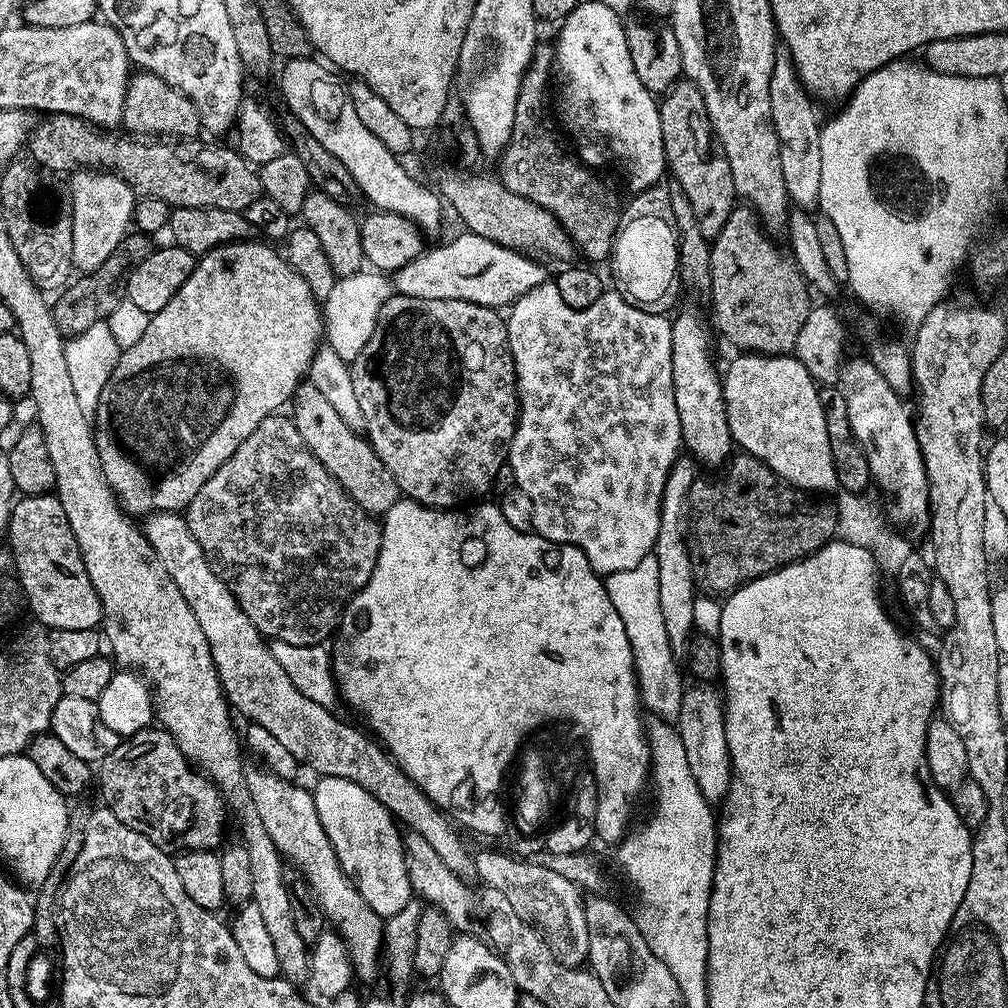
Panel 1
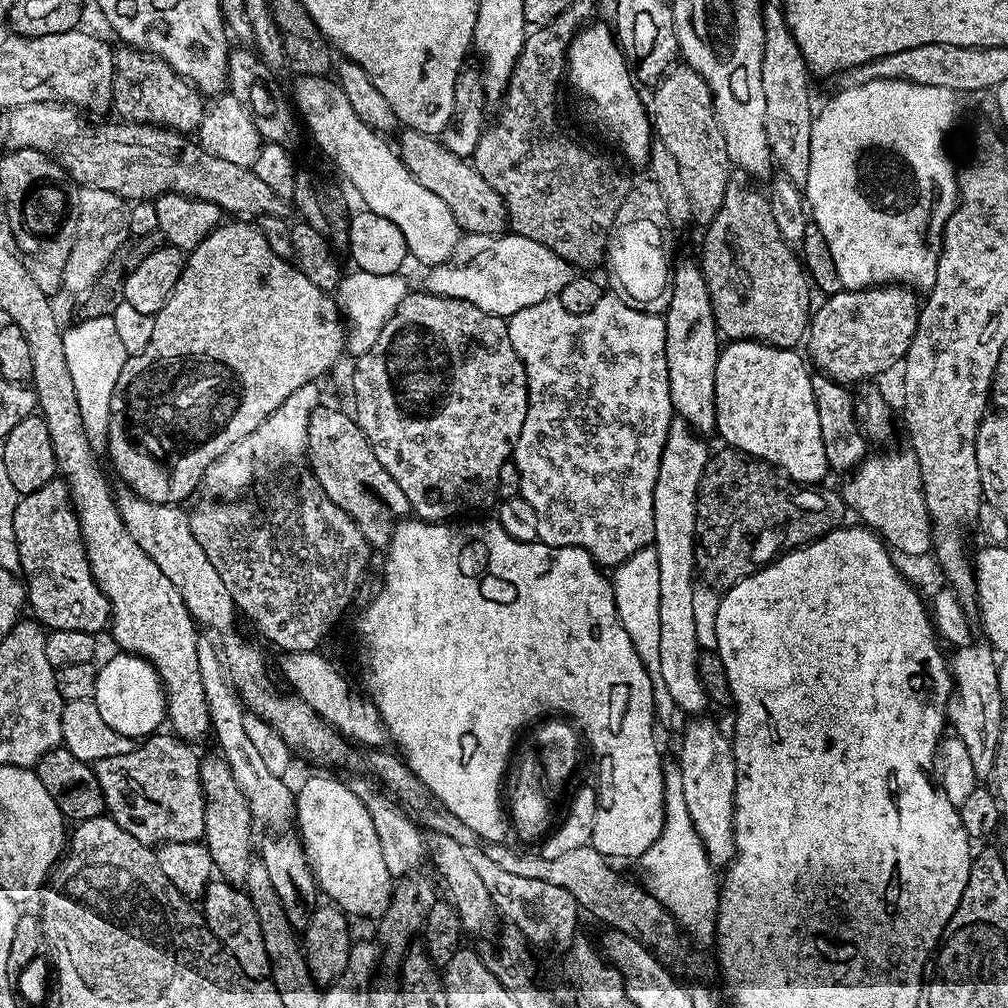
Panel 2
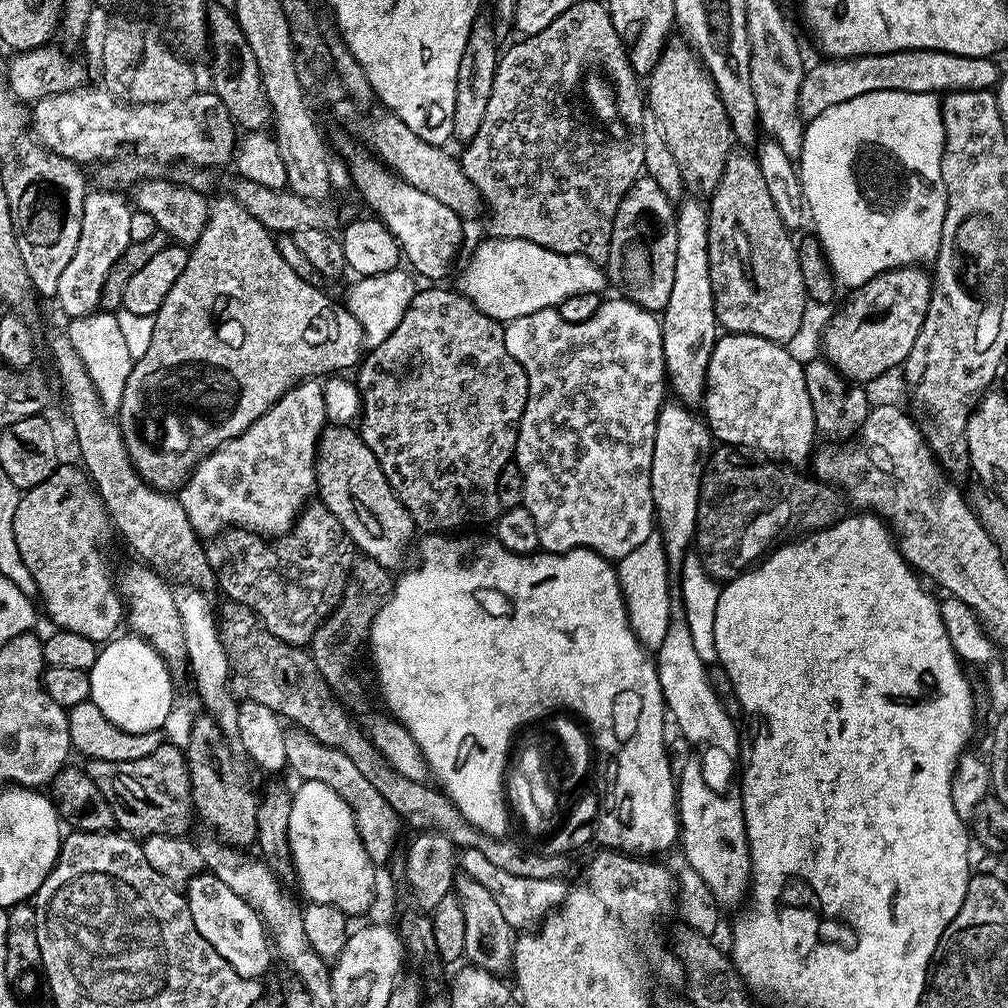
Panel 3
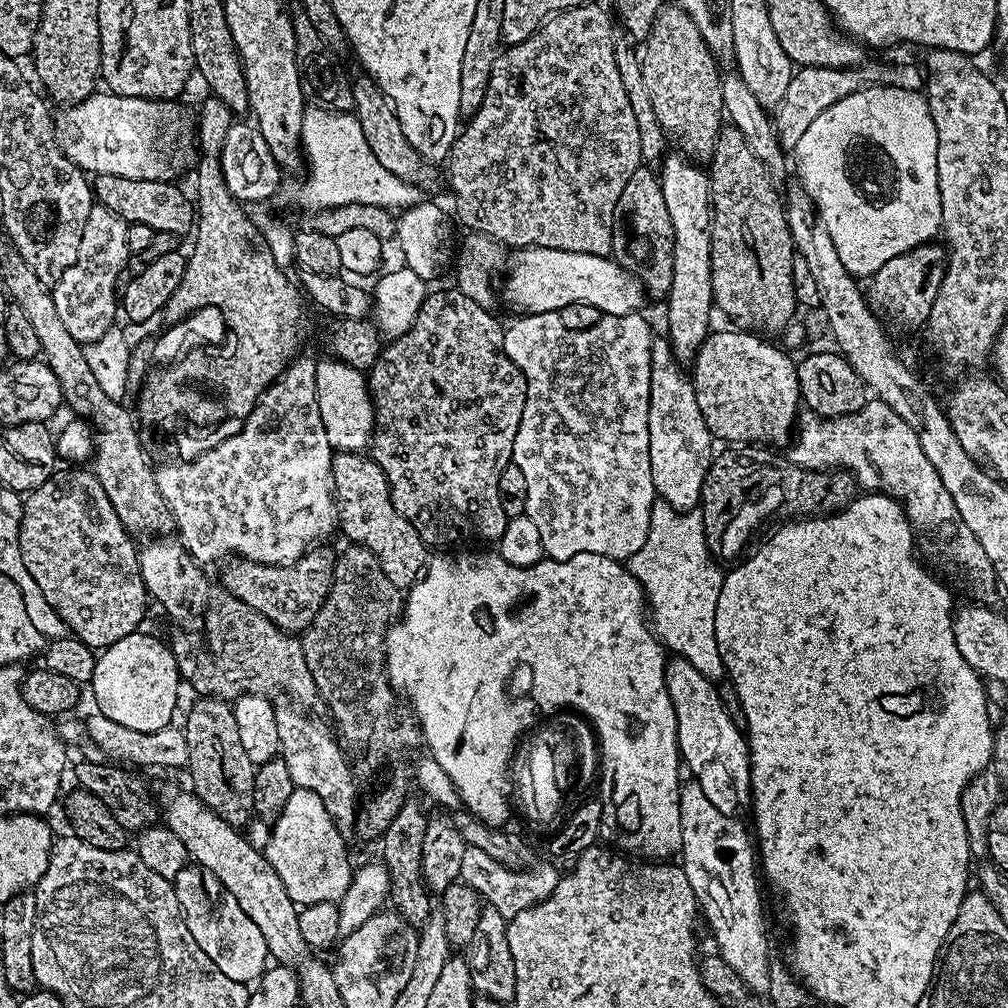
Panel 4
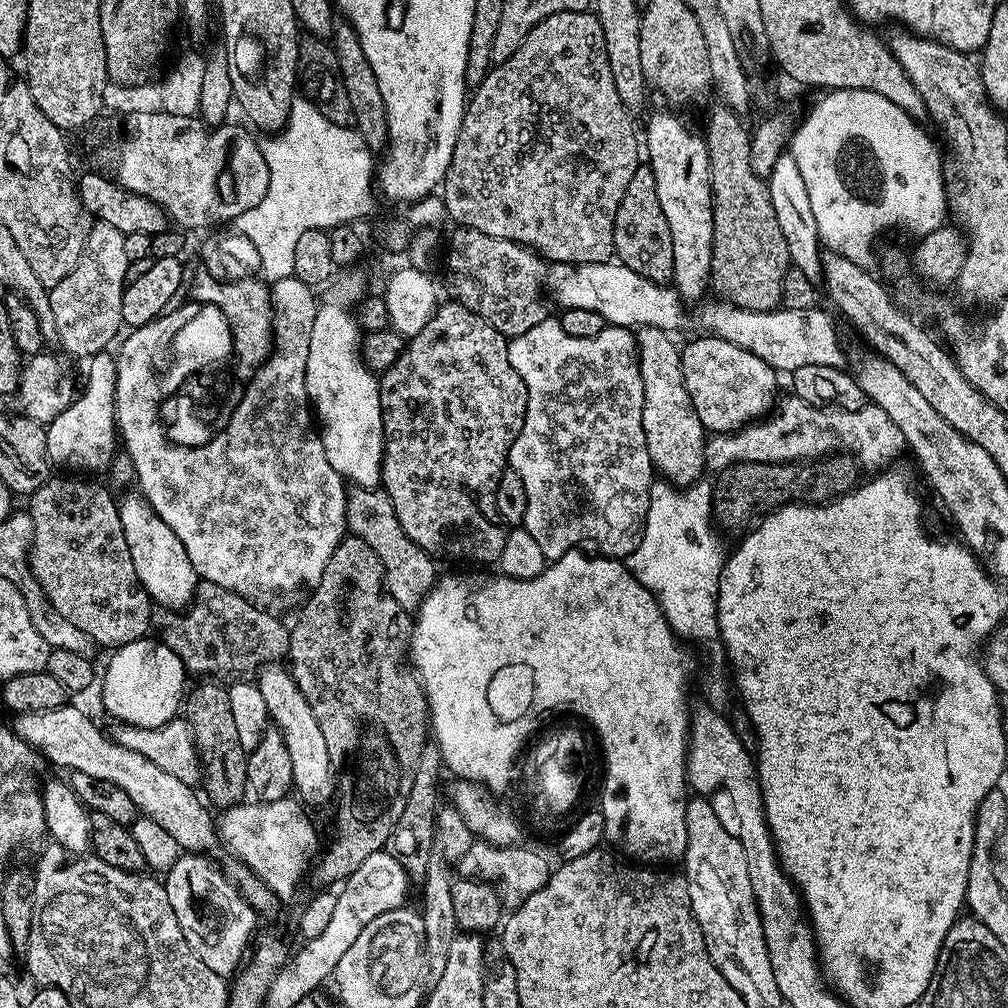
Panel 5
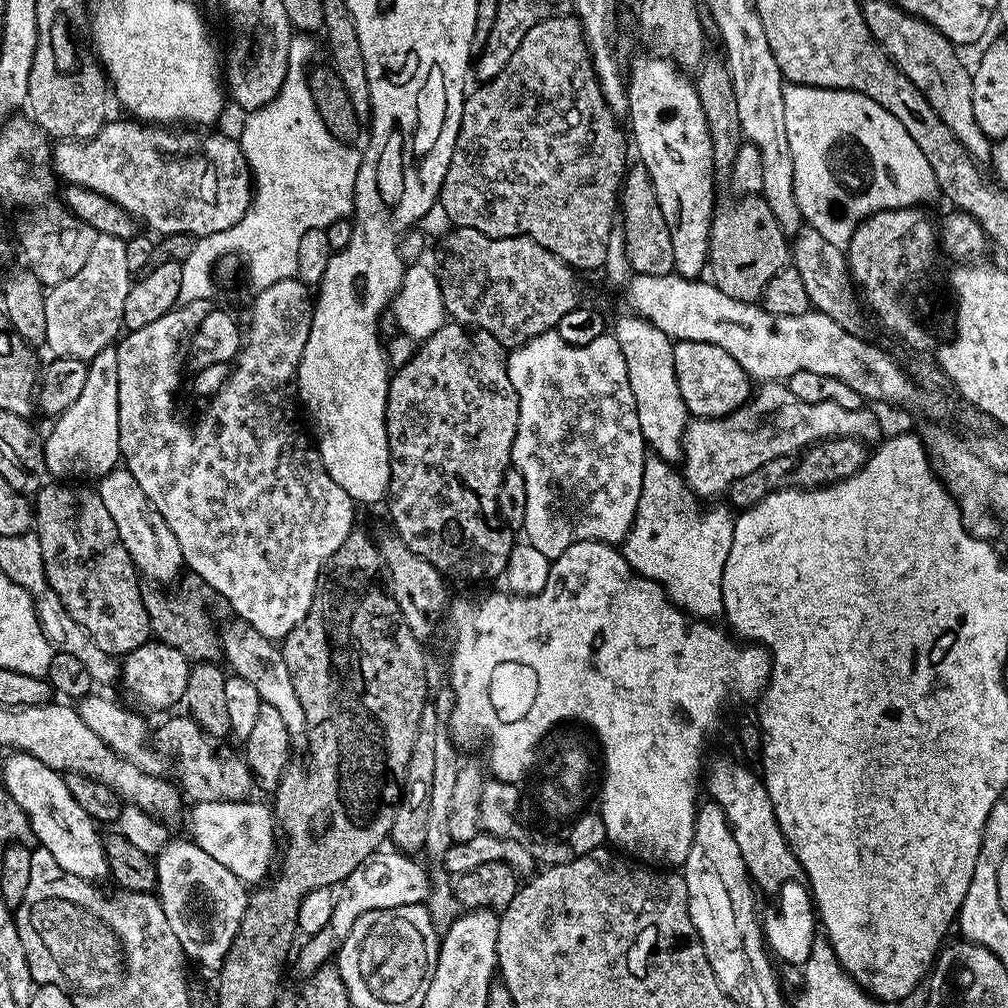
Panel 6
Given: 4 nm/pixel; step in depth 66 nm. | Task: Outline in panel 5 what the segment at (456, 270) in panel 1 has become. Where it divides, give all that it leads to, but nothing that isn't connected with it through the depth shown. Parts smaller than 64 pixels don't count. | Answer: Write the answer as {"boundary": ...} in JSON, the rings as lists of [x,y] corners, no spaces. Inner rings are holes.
{"boundary":[[[619,262],[606,264],[558,264],[553,263],[546,272],[546,288],[551,299],[560,303],[561,309],[577,308],[578,310],[595,310],[609,325],[618,328],[639,330],[650,328],[657,332],[675,333],[675,328],[684,320],[684,308],[680,295],[675,287],[668,284],[656,284],[653,280],[634,274],[626,265]]]}

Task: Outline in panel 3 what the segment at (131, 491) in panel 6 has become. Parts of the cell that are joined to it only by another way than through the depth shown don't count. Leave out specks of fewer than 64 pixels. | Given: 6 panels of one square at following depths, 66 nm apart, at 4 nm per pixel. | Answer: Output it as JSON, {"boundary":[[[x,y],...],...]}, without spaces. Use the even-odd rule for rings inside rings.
{"boundary":[[[181,583],[179,585],[180,589],[177,587],[175,591],[172,593],[172,597],[174,598],[174,606],[178,606],[178,614],[182,618],[182,634],[185,635],[186,637],[186,652],[188,654],[188,662],[186,665],[187,671],[190,673],[192,671],[192,680],[194,683],[196,683],[196,692],[198,695],[200,695],[200,700],[202,703],[204,703],[204,706],[202,706],[203,711],[205,713],[209,713],[213,719],[216,720],[218,726],[221,728],[221,730],[224,731],[225,735],[227,736],[229,741],[236,742],[239,741],[239,736],[238,736],[238,710],[240,709],[240,705],[236,699],[235,696],[232,695],[231,692],[231,686],[229,684],[229,666],[228,666],[228,660],[227,660],[227,654],[223,648],[223,644],[220,641],[220,629],[218,627],[218,616],[217,613],[214,611],[214,606],[212,610],[211,604],[208,602],[207,598],[204,596],[206,595],[205,589],[203,588],[196,588],[192,584],[186,584],[186,583]]]}

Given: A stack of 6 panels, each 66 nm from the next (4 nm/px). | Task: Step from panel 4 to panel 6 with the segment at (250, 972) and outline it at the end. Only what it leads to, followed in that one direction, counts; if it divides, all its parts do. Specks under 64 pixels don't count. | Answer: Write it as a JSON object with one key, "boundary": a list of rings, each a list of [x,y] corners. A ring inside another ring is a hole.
{"boundary":[[[188,838],[169,839],[154,859],[158,899],[170,927],[178,934],[178,942],[182,942],[185,957],[197,960],[204,968],[218,970],[238,934],[242,914],[246,914],[249,889],[222,862]]]}

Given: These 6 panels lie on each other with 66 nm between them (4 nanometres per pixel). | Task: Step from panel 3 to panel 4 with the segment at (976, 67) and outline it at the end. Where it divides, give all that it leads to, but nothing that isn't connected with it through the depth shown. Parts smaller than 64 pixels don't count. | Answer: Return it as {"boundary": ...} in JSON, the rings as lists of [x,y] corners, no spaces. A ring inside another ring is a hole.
{"boundary":[[[871,62],[851,68],[797,67],[793,71],[790,87],[786,90],[786,98],[782,100],[774,114],[776,137],[781,148],[795,150],[802,134],[806,134],[806,129],[810,127],[810,122],[814,122],[814,118],[818,118],[822,110],[830,110],[834,102],[842,102],[842,98],[861,92],[863,88],[897,88],[907,92],[920,92],[925,87],[926,80],[921,69],[917,68],[912,64],[871,64]]]}

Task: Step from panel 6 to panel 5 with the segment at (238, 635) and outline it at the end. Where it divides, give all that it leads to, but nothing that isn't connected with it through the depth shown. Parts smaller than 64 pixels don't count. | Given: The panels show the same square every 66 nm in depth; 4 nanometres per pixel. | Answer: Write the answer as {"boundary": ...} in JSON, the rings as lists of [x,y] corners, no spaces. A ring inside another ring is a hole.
{"boundary":[[[271,662],[259,669],[254,683],[262,690],[262,699],[266,701],[271,723],[282,734],[282,738],[286,738],[290,766],[294,766],[292,782],[295,791],[300,791],[299,799],[305,805],[324,804],[327,800],[329,803],[338,784],[338,772],[332,766],[332,759],[326,750],[326,738],[322,738],[314,710],[310,710],[310,702],[306,702],[302,690],[298,690],[291,671],[283,663]]]}

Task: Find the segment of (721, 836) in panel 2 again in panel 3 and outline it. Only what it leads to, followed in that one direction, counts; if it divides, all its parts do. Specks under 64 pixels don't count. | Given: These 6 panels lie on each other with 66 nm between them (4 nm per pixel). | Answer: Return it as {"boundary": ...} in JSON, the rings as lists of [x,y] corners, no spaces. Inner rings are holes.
{"boundary":[[[692,758],[692,760],[686,761],[684,769],[681,772],[679,769],[676,786],[676,810],[680,818],[681,831],[678,838],[682,844],[684,842],[684,852],[689,862],[687,865],[691,871],[699,874],[702,882],[711,890],[712,898],[717,905],[723,906],[725,909],[734,907],[740,899],[743,901],[749,895],[752,879],[752,859],[746,838],[744,811],[740,808],[739,799],[732,797],[731,800],[730,797],[731,795],[715,792],[710,790],[710,786],[706,786],[706,778],[702,776],[699,759]]]}

